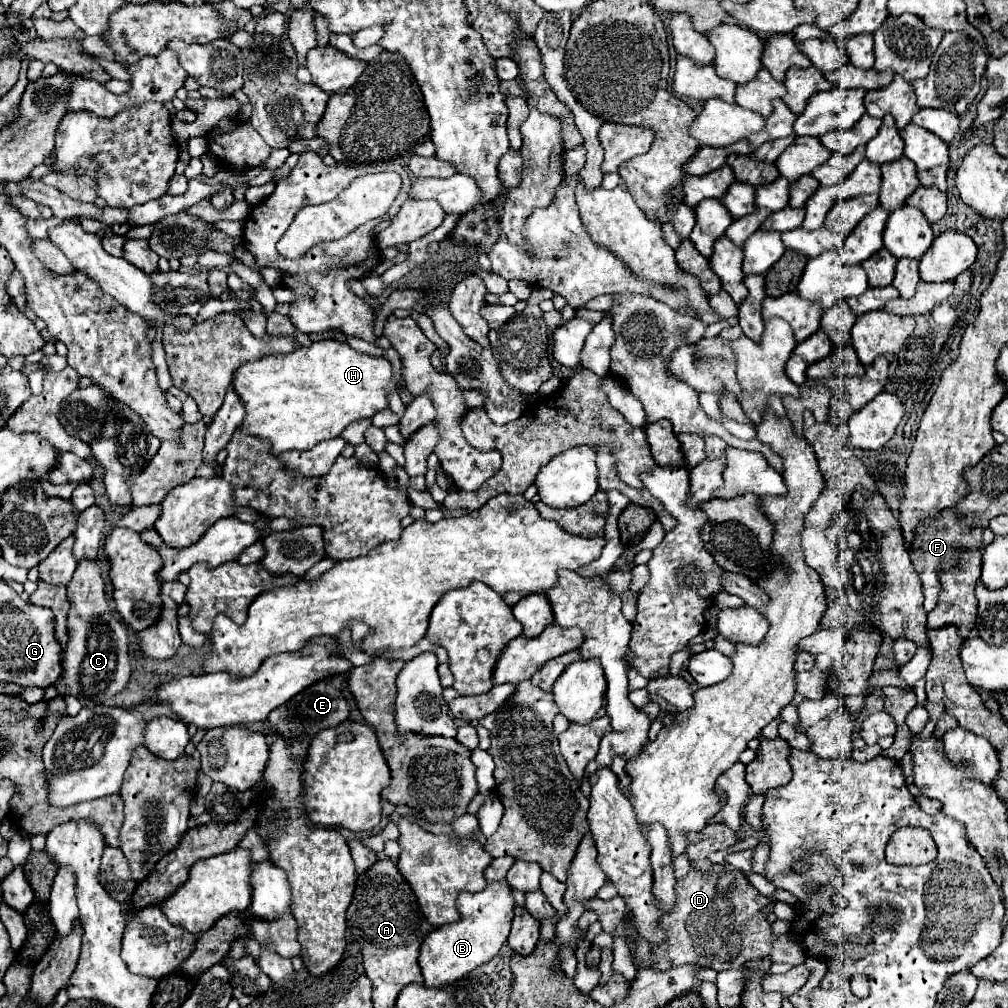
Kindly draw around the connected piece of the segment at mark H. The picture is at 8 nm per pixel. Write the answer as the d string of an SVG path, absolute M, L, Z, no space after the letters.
M320 340L290 354L264 356L256 362L246 362L234 372L232 384L238 388L238 396L242 396L242 402L246 404L246 420L242 422L244 430L270 438L274 454L288 450L310 450L322 440L340 436L348 424L362 418L372 418L376 412L386 410L388 394L400 390L400 384L392 378L392 364L384 356L376 358L360 354L348 344L336 340Z

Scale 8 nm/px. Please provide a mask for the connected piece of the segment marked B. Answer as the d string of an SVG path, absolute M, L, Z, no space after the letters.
M490 882L482 892L470 894L460 892L456 908L460 912L460 922L446 924L432 930L420 948L420 968L426 986L442 986L464 978L474 968L490 962L498 950L504 946L514 918L514 898L508 882Z

